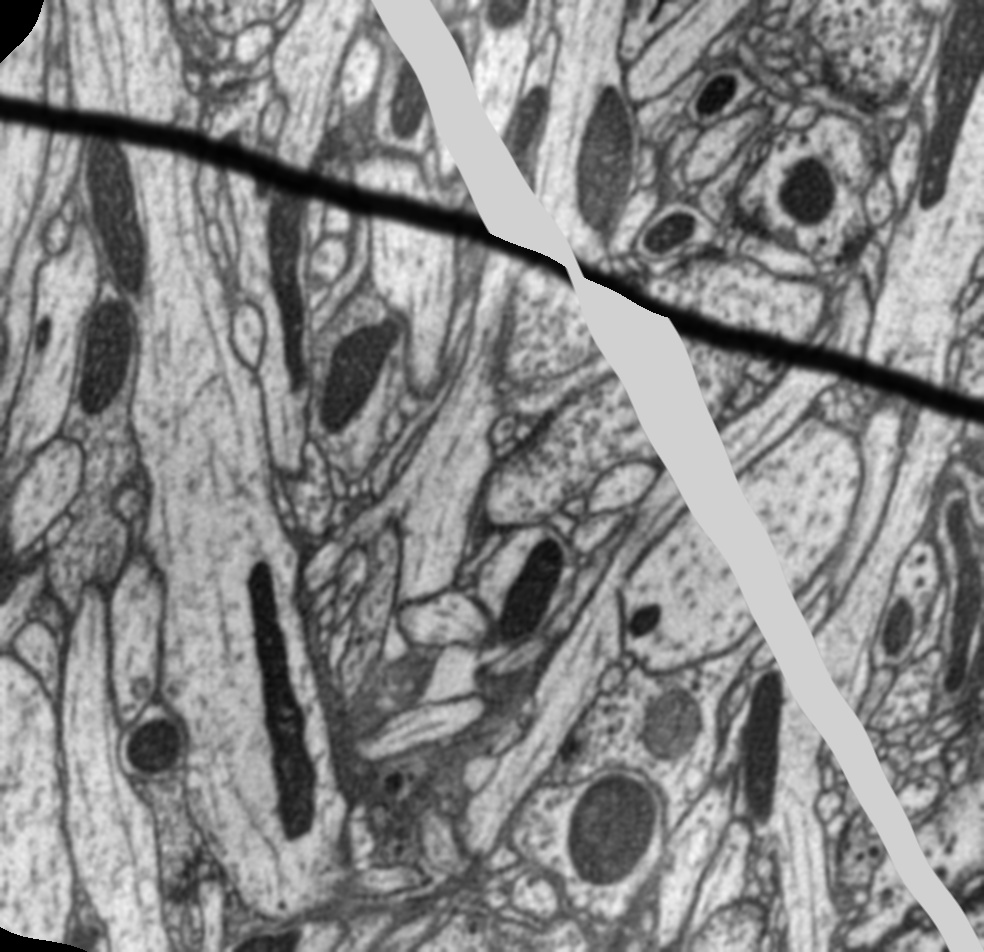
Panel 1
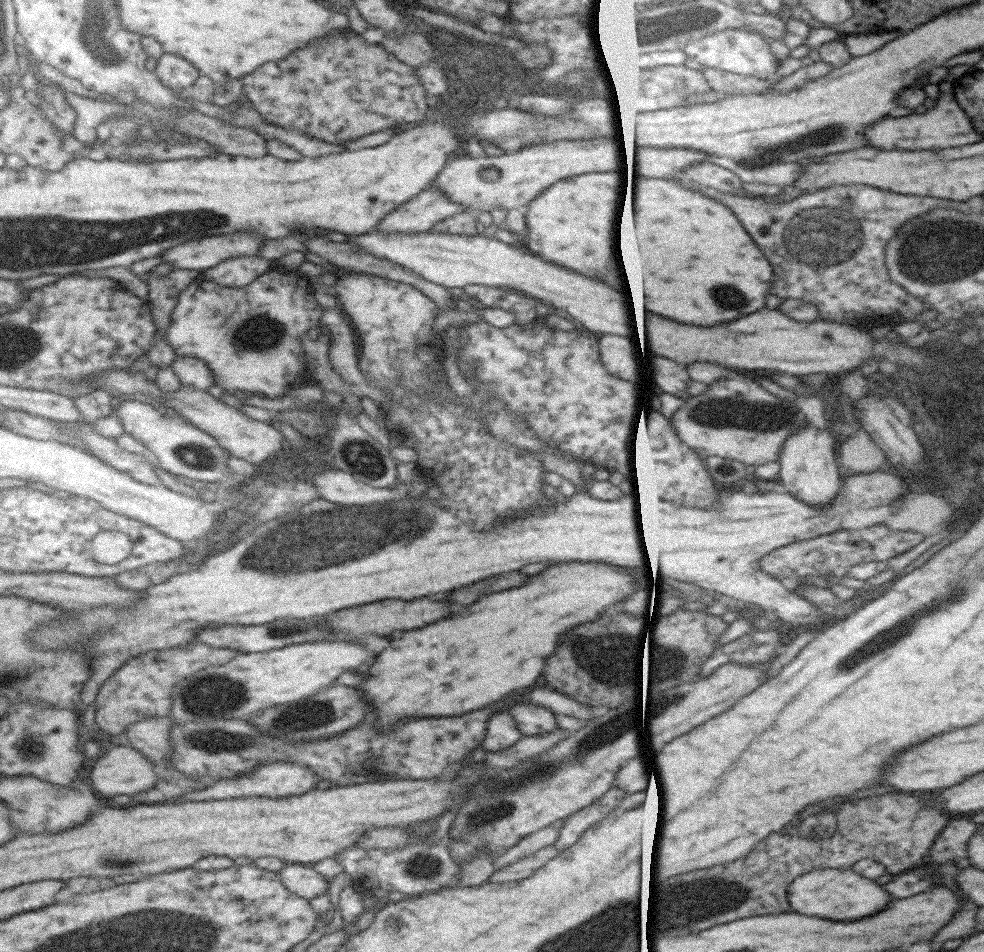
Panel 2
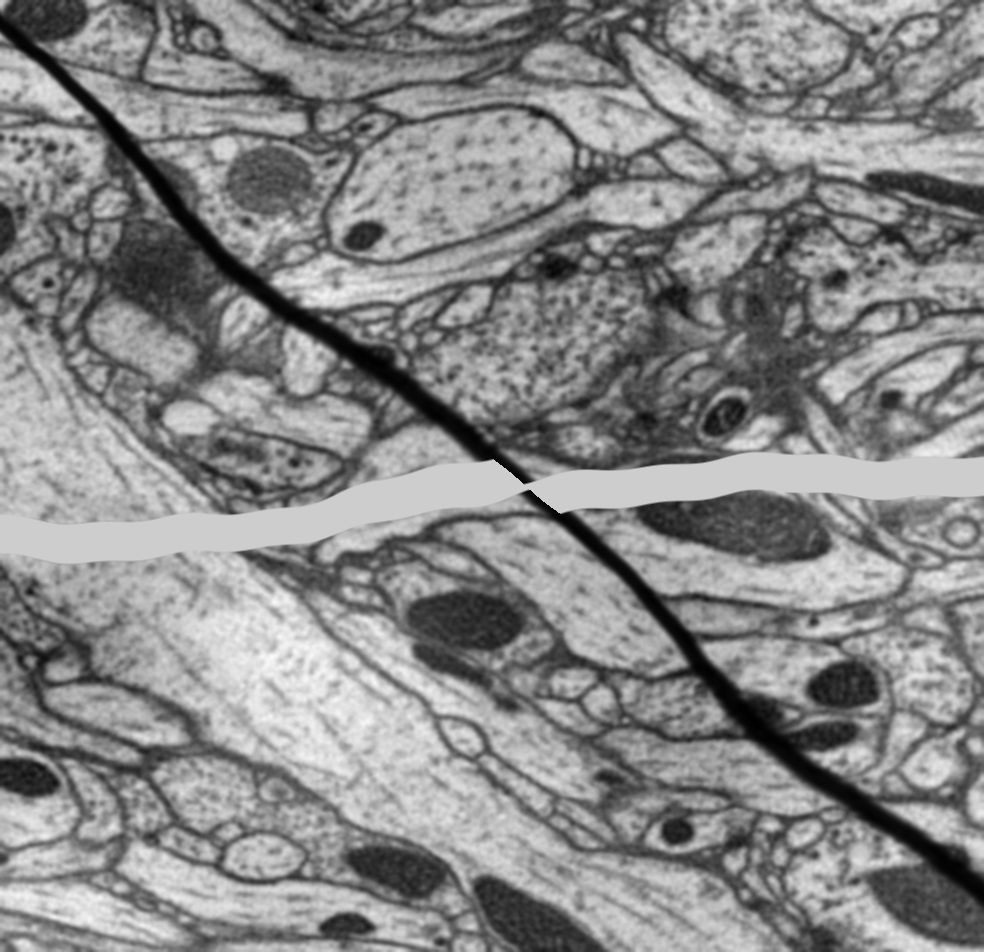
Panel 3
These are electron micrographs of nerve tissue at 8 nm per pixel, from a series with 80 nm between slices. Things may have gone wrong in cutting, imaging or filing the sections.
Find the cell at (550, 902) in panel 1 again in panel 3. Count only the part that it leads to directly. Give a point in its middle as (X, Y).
(107, 204)

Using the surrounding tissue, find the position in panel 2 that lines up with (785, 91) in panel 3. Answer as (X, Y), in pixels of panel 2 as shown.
(307, 137)

